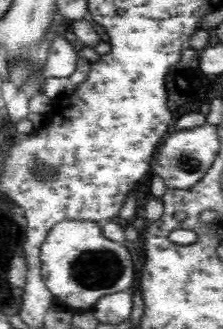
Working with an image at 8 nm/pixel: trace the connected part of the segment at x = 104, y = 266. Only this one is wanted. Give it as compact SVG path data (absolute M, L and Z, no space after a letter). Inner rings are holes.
M77 219L57 222L41 244L40 253L41 274L45 286L53 295L56 304L72 313L90 312L106 295L133 290L139 282L139 274L135 270L130 251L124 242L111 241L105 236L100 222Z

